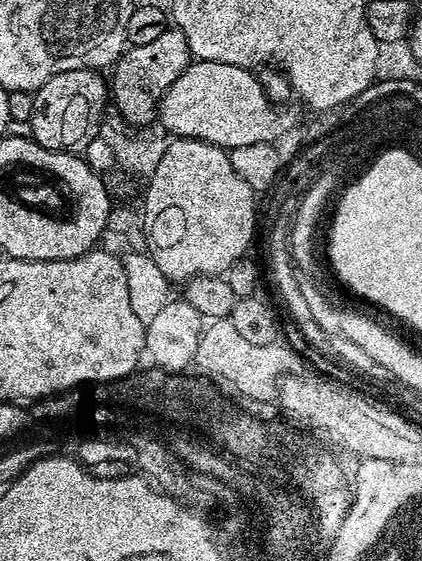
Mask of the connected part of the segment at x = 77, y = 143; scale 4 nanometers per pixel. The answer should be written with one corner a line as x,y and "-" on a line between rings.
91,68
70,70
54,74
50,82
36,89
33,98
31,139
46,150
83,154
86,146
101,135
100,123
104,120
104,107
110,104
110,84
99,71

